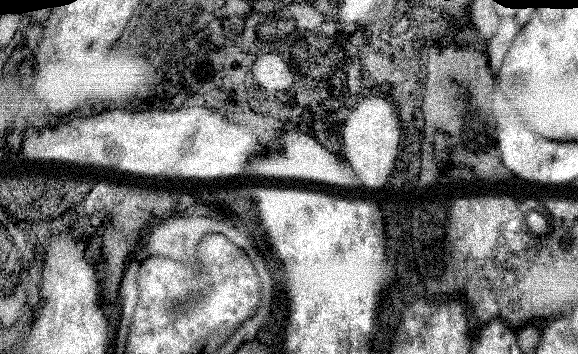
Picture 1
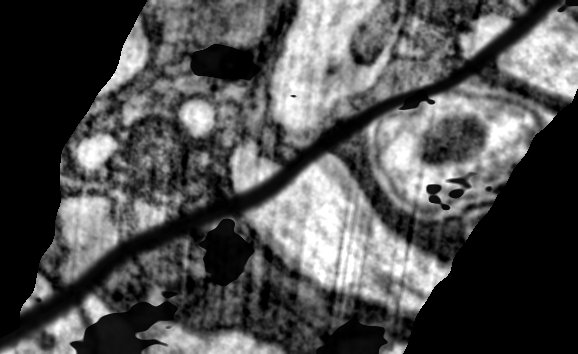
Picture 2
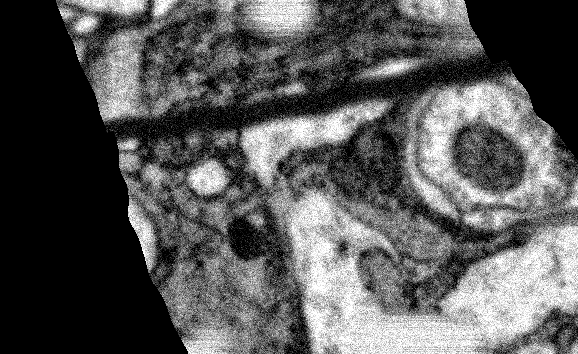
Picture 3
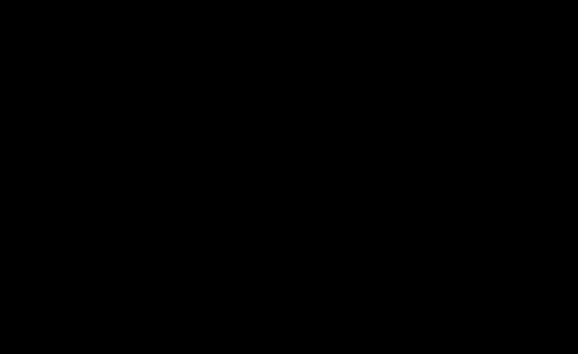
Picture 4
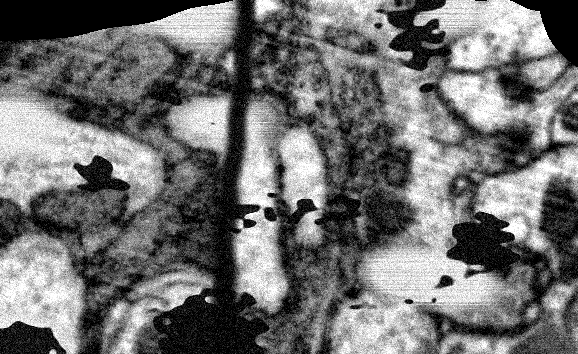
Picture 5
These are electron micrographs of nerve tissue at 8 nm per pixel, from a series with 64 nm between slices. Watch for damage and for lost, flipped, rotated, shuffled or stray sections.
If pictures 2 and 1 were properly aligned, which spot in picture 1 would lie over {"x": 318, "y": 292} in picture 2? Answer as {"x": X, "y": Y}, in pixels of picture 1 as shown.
{"x": 384, "y": 246}

